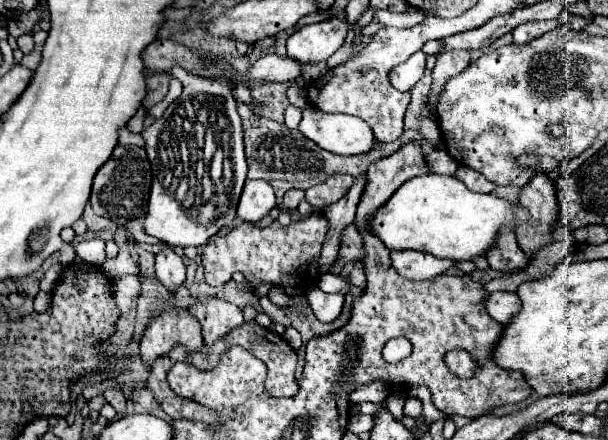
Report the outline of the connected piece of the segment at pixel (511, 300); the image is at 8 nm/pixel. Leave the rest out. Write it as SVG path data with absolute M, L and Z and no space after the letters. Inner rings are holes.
M496 291L488 297L488 313L498 321L498 323L508 323L520 309L522 309L522 303L520 299L516 297L516 293L502 293L502 291Z

